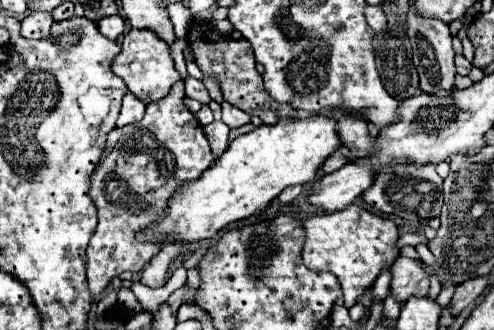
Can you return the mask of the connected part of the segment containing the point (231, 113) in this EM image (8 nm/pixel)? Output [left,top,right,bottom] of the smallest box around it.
[221,101,249,129]

